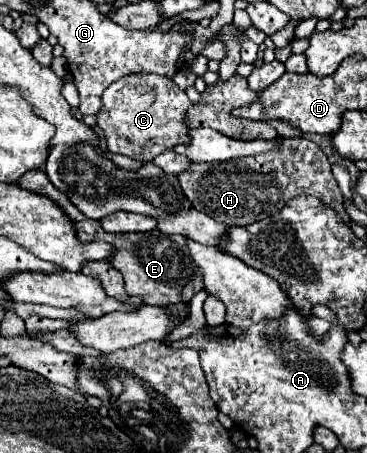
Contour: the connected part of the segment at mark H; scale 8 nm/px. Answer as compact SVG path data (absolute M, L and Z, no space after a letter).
M305 137L281 139L281 145L259 155L229 159L221 163L191 163L189 169L177 175L185 197L197 211L209 213L215 221L229 227L245 227L261 219L277 215L297 195L317 195L327 207L331 207L343 223L349 227L351 219L343 207L343 197L337 187L337 179L331 173L327 155Z

